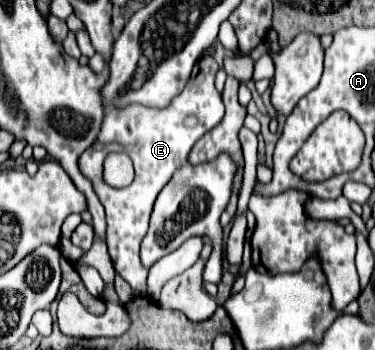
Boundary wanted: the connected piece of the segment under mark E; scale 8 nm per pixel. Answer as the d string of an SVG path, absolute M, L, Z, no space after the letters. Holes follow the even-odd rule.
M203 56L187 86L173 102L165 108L147 108L141 104L131 104L127 108L107 108L99 138L89 146L81 158L79 168L87 178L91 178L95 192L105 208L107 218L107 246L113 260L115 272L133 288L137 296L147 296L147 274L149 270L139 260L139 244L147 234L149 216L159 190L169 182L171 174L187 162L191 146L213 126L217 126L225 114L221 94L217 92L213 80L219 66L211 56ZM109 152L125 152L135 164L135 180L127 188L111 188L103 182L103 160Z

